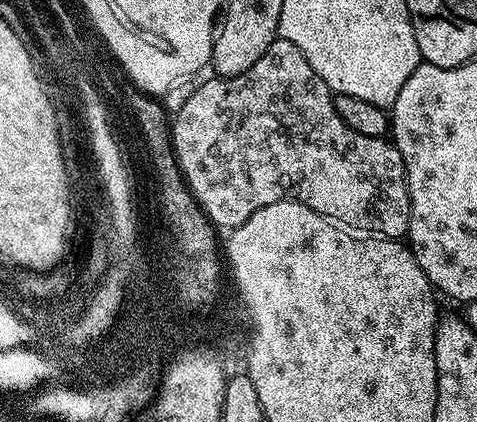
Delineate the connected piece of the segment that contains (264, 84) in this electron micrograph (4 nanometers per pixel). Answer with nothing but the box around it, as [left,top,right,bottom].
[170,37,410,240]

